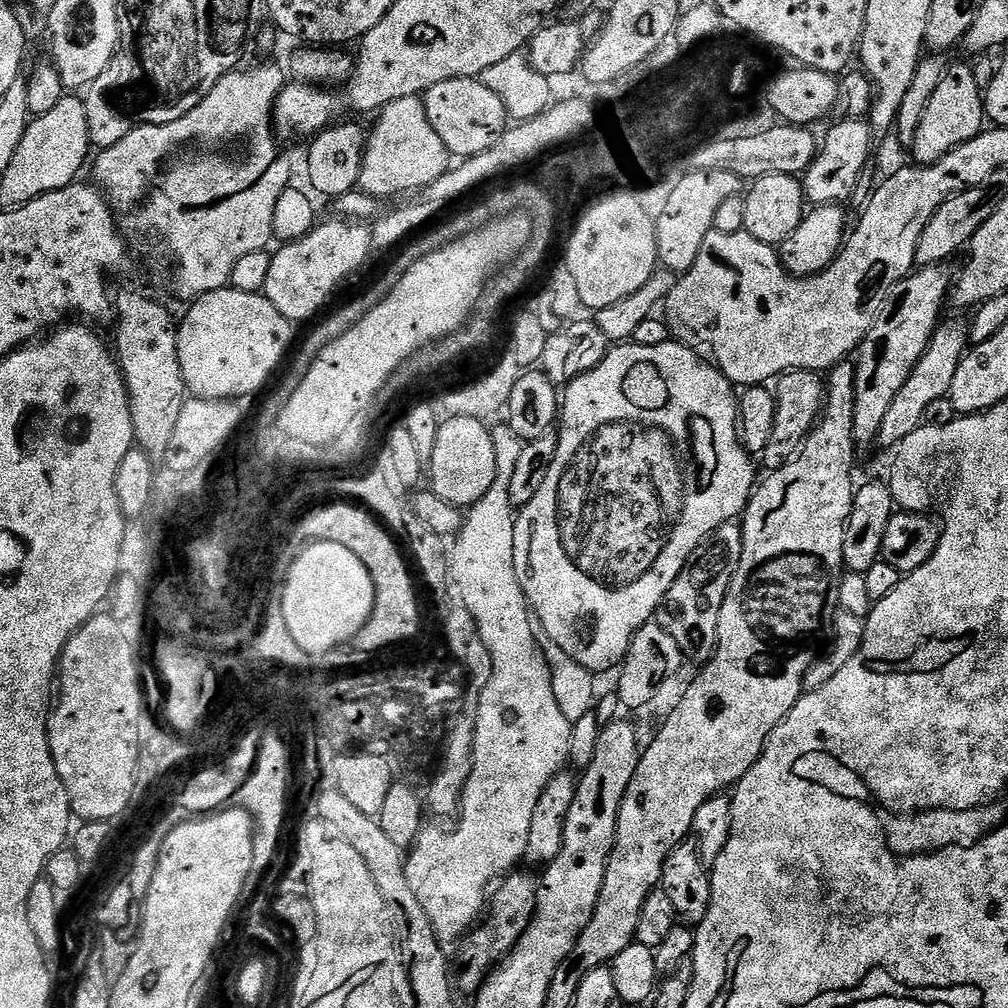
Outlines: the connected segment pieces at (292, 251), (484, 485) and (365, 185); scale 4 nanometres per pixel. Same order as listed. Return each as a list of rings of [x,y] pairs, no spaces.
[[[347,218],[335,219],[328,220],[325,224],[317,223],[308,235],[292,243],[285,243],[272,252],[270,274],[266,274],[262,295],[274,306],[274,310],[278,310],[278,314],[282,314],[287,320],[299,322],[310,319],[367,262],[368,255],[373,255],[373,229],[367,223],[353,222]]]
[[[449,416],[439,425],[434,445],[431,491],[457,506],[477,504],[496,477],[494,442],[489,425],[475,418]]]
[[[420,96],[402,98],[398,102],[390,102],[379,113],[380,121],[376,129],[371,130],[367,137],[367,147],[364,150],[364,161],[361,166],[359,187],[370,196],[385,198],[384,196],[396,196],[399,192],[412,192],[424,188],[430,182],[442,178],[442,174],[450,167],[450,153],[447,146],[434,134],[434,126],[426,118],[424,102]]]

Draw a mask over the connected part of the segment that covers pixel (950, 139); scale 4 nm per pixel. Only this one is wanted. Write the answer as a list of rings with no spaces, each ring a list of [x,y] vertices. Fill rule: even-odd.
[[[956,64],[945,71],[942,82],[934,90],[926,110],[922,114],[922,122],[916,131],[914,142],[910,146],[910,152],[917,165],[925,166],[927,164],[937,164],[942,158],[966,142],[970,142],[975,136],[979,136],[986,124],[984,97],[978,83],[975,82],[976,72],[968,64]]]

